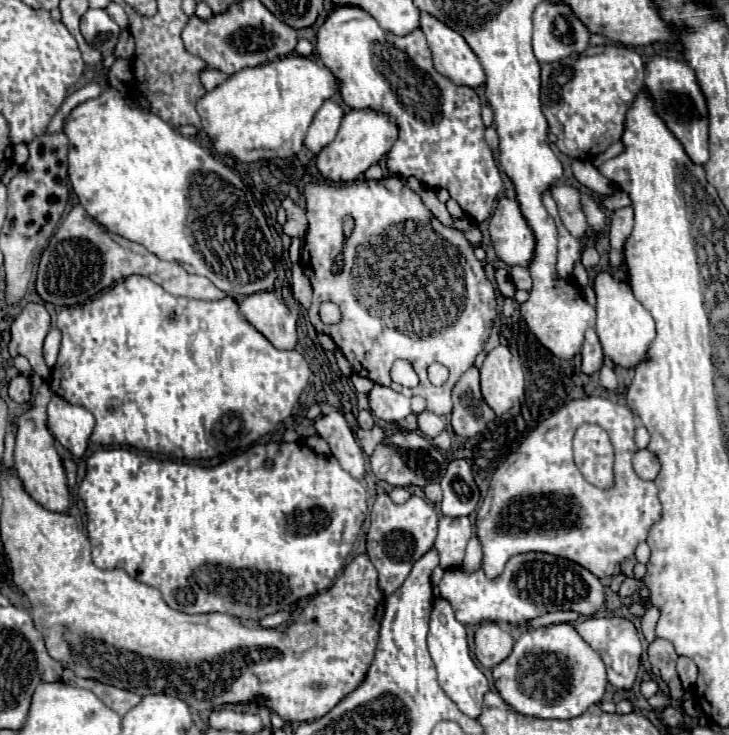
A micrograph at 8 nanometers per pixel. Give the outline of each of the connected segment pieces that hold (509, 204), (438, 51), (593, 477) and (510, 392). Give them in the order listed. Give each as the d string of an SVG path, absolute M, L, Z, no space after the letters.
M500 197L488 231L500 261L510 267L530 267L536 253L536 237L516 199Z
M420 13L420 29L428 39L438 73L452 77L456 85L468 85L472 89L484 85L484 69L460 33L430 13Z
M582 425L576 431L574 461L588 483L600 489L614 485L614 447L600 425Z
M500 344L486 355L484 365L480 367L480 385L482 385L484 401L492 407L492 411L494 411L498 417L500 417L502 413L506 413L517 401L524 400L524 375L524 366L519 360L519 357L511 353L509 346Z

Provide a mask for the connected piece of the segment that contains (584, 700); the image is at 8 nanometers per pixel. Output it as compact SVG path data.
M570 623L526 629L512 653L492 669L494 685L504 703L518 715L536 719L572 719L602 701L608 679L602 657Z

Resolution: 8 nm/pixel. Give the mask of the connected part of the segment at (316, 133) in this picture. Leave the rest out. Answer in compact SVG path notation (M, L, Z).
M326 101L320 111L316 113L308 133L306 133L306 139L304 139L304 145L312 151L312 153L320 153L326 145L330 145L340 129L340 123L342 123L342 107L334 101Z

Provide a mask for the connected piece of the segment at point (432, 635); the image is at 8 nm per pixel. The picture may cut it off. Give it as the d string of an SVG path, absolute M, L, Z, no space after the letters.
M434 599L432 615L430 615L430 629L428 629L428 651L438 671L438 683L446 691L446 695L458 705L458 709L476 719L482 709L482 695L488 691L488 679L484 673L474 665L466 641L464 625L454 617L454 609L446 599Z

